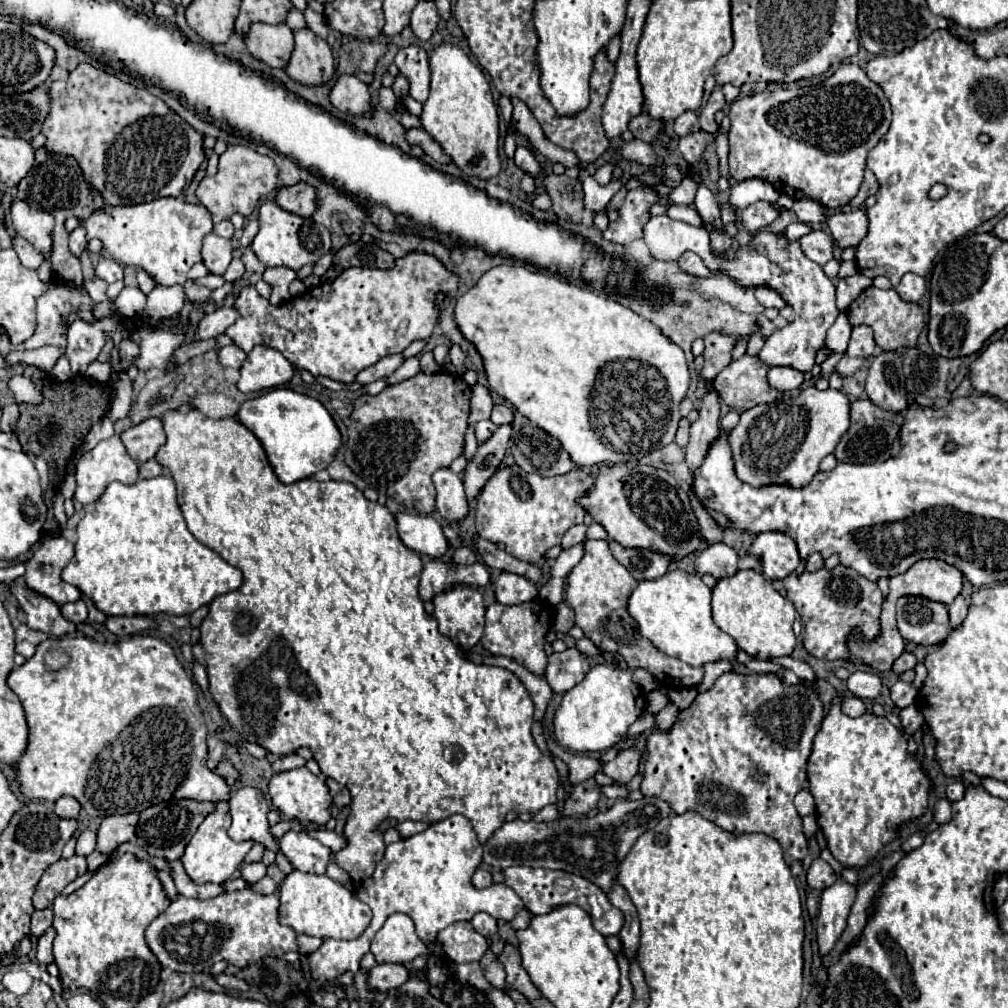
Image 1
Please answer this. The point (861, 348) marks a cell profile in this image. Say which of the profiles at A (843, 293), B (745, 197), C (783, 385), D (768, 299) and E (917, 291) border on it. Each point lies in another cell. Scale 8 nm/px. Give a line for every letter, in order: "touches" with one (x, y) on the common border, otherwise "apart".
A: apart
B: apart
C: apart
D: apart
E: apart

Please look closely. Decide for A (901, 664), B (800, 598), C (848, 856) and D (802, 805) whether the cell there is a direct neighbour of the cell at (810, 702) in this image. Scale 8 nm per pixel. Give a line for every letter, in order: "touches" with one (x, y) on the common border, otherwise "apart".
A: apart
B: apart
C: touches (811, 751)
D: touches (794, 804)

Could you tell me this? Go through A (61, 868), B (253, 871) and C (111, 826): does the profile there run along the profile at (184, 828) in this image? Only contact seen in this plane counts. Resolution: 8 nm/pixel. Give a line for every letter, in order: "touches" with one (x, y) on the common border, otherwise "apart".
A: apart
B: apart
C: touches (136, 826)

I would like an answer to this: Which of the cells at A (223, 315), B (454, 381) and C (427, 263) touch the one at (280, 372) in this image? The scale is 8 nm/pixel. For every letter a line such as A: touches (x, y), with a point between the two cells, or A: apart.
A: apart
B: apart
C: touches (278, 351)

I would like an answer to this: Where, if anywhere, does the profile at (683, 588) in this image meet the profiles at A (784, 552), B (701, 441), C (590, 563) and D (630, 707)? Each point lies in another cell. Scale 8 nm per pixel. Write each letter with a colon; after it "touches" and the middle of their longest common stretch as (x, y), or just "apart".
A: apart
B: apart
C: touches (650, 639)
D: apart

